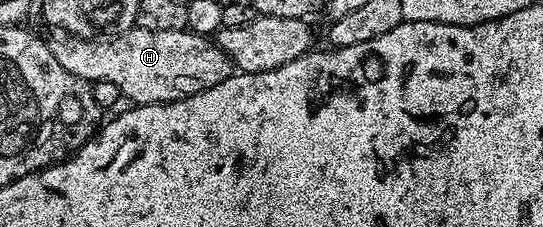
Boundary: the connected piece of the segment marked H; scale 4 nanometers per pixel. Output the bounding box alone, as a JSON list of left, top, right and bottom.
[49,28,231,104]

